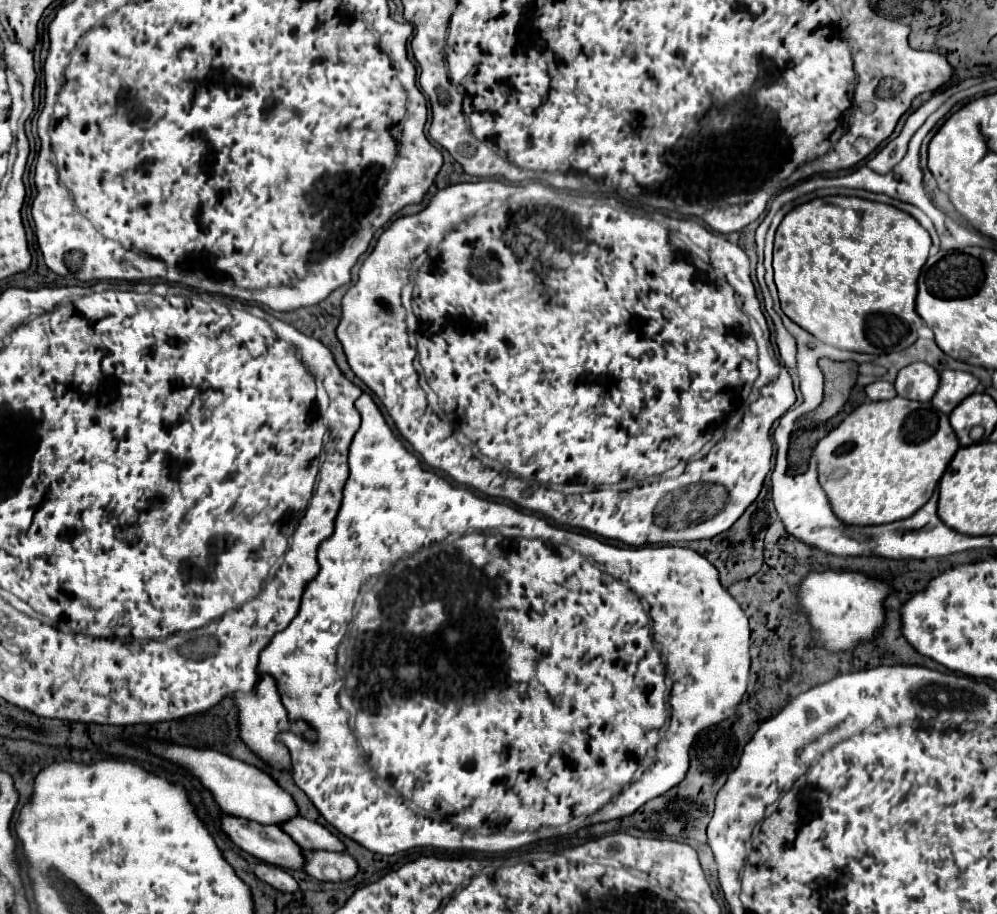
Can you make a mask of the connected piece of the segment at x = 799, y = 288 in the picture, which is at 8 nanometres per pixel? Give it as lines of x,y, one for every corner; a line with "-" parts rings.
827,196
793,208
777,228
773,270
779,290
781,310
817,340
853,352
885,354
909,348
923,326
915,312
917,278
927,262
931,236
921,224
889,204
863,198

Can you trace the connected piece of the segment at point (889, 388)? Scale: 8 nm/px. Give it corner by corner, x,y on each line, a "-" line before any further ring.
877,380
877,382
869,384
869,386
865,388
865,392
867,392
867,396
869,396
871,400
889,400
889,398
897,396
893,384
891,384
891,382
883,382
883,380

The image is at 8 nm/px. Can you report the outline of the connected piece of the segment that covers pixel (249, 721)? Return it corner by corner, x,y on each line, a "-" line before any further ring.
263,674
259,684
255,686
253,692
235,692
233,694
233,704
237,708
237,726
239,726
239,738
245,742
245,746
259,756
267,766
275,768
275,770
287,770
291,772
291,756
285,744
281,744
277,740
277,734
293,730
297,732
301,738
307,738
309,742
317,740
317,732
303,720
289,720
287,718
287,710
281,702
281,694
277,690
275,678
269,674

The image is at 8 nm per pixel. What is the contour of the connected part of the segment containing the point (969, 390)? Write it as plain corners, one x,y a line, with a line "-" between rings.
943,370
939,390
935,392
931,404
933,408
941,410
943,414
951,414
953,408
961,400
965,400
967,396
971,396
977,390
977,386
979,386
979,380
969,372

